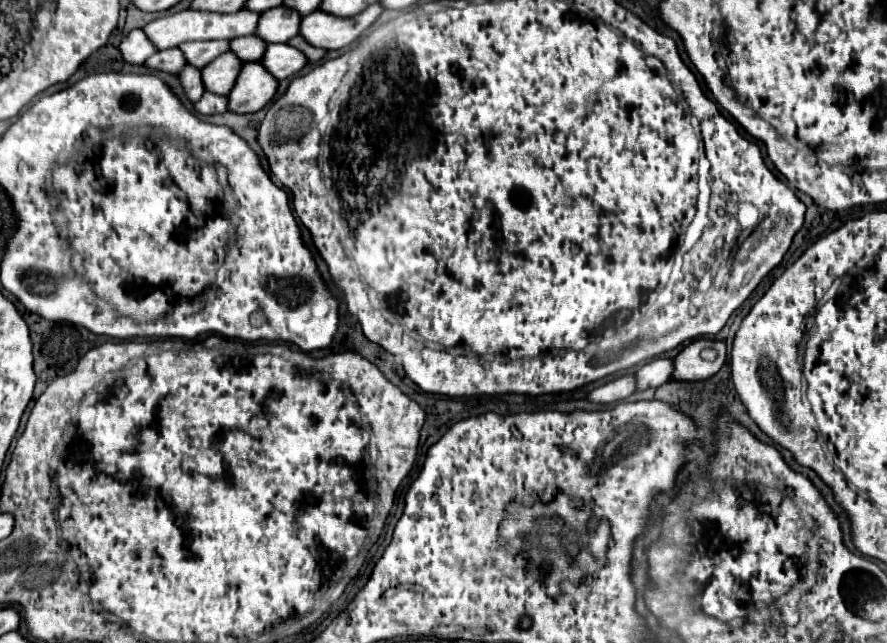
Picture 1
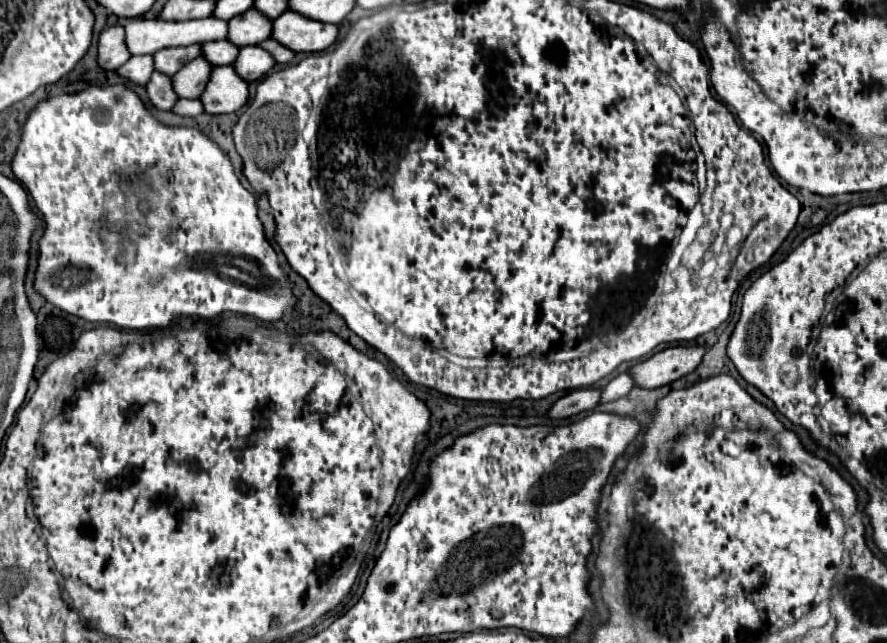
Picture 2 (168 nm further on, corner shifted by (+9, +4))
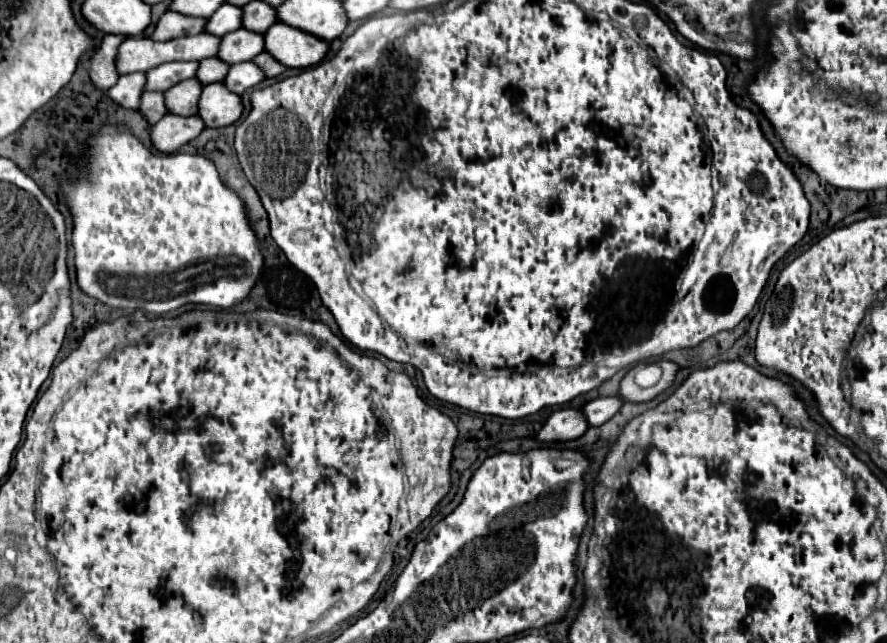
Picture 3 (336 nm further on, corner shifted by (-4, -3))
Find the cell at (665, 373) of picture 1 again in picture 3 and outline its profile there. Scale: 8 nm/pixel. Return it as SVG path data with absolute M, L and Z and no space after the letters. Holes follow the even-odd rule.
M618 395L598 397L598 399L590 401L590 403L586 403L582 409L586 413L586 419L588 419L590 427L594 427L594 425L602 425L602 421L608 421L614 413L620 411L620 407L624 403L626 403L624 397L618 397Z

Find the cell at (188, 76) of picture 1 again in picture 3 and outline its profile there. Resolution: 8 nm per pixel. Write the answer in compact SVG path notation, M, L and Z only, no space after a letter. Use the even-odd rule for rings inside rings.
M148 91L142 95L142 105L140 105L140 111L146 115L146 119L154 125L158 123L164 115L168 115L168 107L166 107L166 101L164 101L164 93L160 91Z

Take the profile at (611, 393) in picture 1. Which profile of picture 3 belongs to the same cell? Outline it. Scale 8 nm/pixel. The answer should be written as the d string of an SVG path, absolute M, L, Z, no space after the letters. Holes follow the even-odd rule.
M566 407L552 413L536 437L544 443L572 441L584 435L588 427L588 419L580 407Z

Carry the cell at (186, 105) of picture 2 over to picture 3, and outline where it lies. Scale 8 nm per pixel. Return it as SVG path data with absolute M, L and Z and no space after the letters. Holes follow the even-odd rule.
M166 115L162 121L158 121L152 127L152 143L158 151L168 151L174 153L178 151L184 143L196 139L202 129L204 121L200 115L190 115L190 117L180 117L180 115Z

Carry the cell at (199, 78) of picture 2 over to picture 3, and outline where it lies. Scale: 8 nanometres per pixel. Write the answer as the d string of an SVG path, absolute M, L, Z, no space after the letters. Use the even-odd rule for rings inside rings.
M192 77L192 79L180 81L178 85L174 85L174 89L164 91L170 113L178 113L178 115L198 113L198 101L200 101L202 89L204 85L196 77Z

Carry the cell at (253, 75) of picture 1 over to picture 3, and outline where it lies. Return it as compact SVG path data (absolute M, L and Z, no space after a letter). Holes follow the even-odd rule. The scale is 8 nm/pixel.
M210 83L204 87L198 115L204 119L206 127L232 125L242 117L242 111L242 97L230 93L224 83Z

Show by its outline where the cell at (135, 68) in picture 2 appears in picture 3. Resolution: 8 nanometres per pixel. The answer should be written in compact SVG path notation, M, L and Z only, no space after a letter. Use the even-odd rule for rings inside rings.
M128 73L118 79L118 83L106 91L106 95L122 107L138 109L146 87L146 73Z

